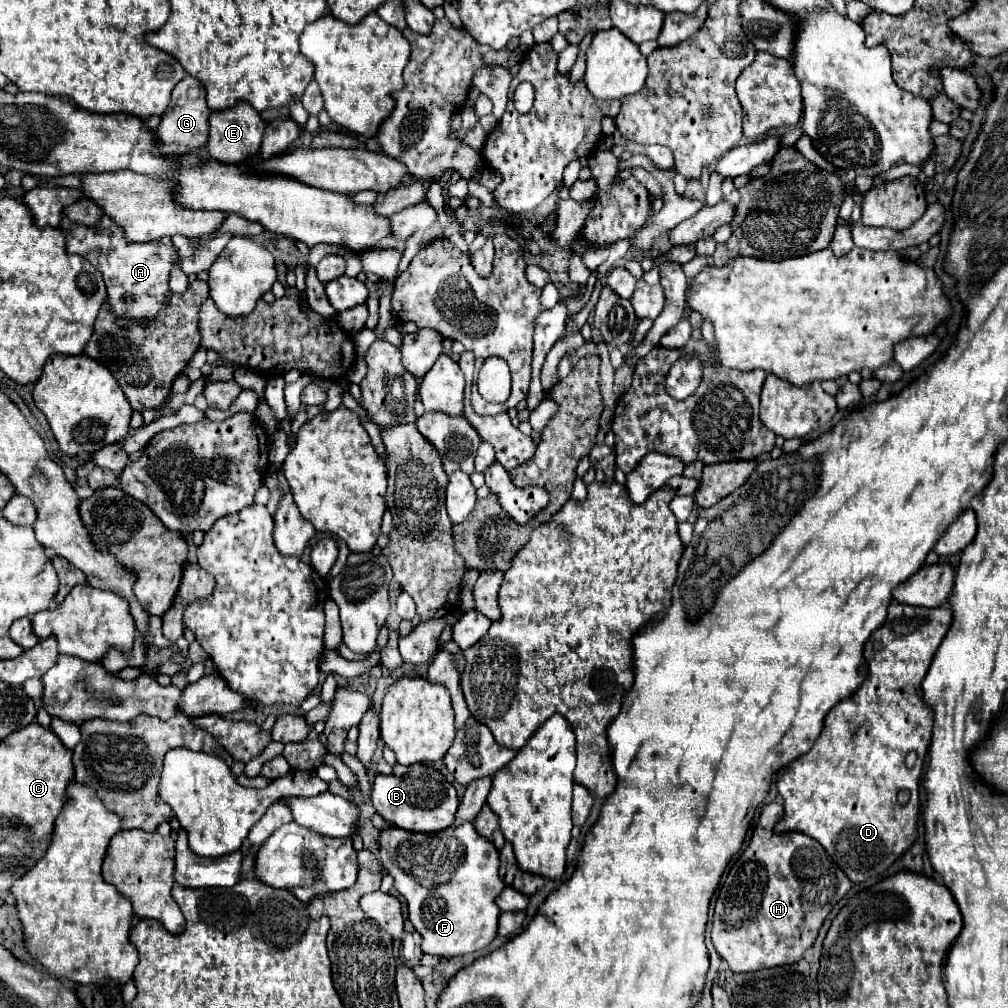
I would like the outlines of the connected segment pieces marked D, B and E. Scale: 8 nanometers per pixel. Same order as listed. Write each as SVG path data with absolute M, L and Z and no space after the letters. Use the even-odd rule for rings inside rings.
M894 602L890 608L888 608L888 618L884 622L884 626L880 626L872 636L870 640L866 642L864 646L864 658L866 658L866 666L868 666L868 676L866 680L862 682L860 690L856 690L850 698L846 698L844 702L838 702L826 716L824 720L824 728L822 728L822 734L820 738L816 740L816 744L812 746L812 750L804 756L800 756L798 760L790 762L784 770L778 772L776 776L776 786L778 786L778 792L784 800L784 816L782 820L774 826L774 830L780 834L780 832L790 832L790 830L796 830L796 832L804 832L808 836L812 836L814 840L818 840L826 852L832 856L832 860L840 866L840 870L844 870L844 874L852 880L852 882L862 882L862 880L868 880L872 876L878 876L882 874L898 856L902 856L904 850L908 850L914 840L916 840L916 828L918 828L918 814L920 814L920 796L918 796L918 784L920 784L920 774L922 774L922 762L924 762L924 756L926 756L926 750L928 750L928 744L930 744L930 736L932 736L932 712L926 708L926 704L922 702L922 696L918 692L918 684L924 680L926 672L928 672L928 666L932 662L932 656L934 652L938 650L944 634L948 632L950 628L950 622L952 622L952 610L946 608L946 606L938 606L938 608L918 608L918 606L904 606L904 604L898 604ZM910 752L916 752L918 760L914 764L914 768L908 768L906 766L906 756Z
M428 764L410 766L406 776L376 774L372 782L372 806L390 824L416 832L440 832L454 824L456 810L460 806L456 788L448 780L434 778L436 770Z
M238 102L228 110L218 110L210 114L210 138L208 138L206 150L212 158L220 162L228 162L228 164L242 162L260 150L264 128L266 128L266 122L260 118L260 114L252 110L248 102Z

